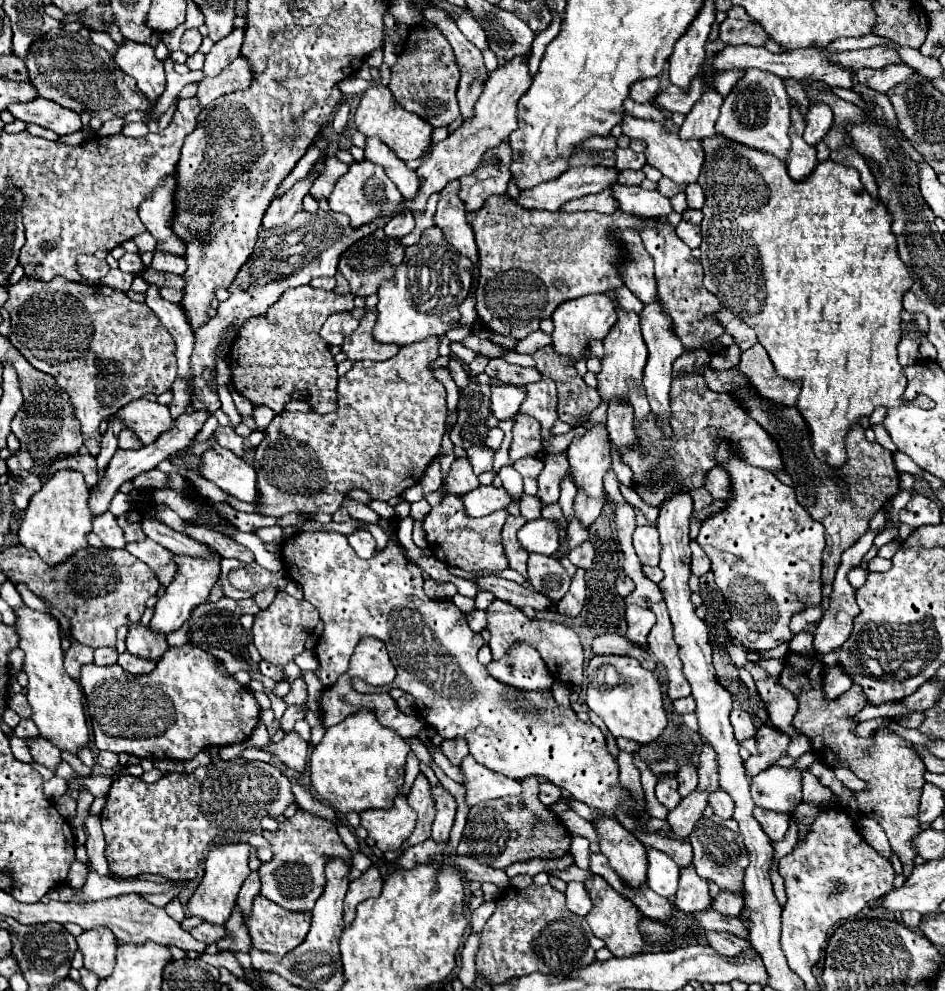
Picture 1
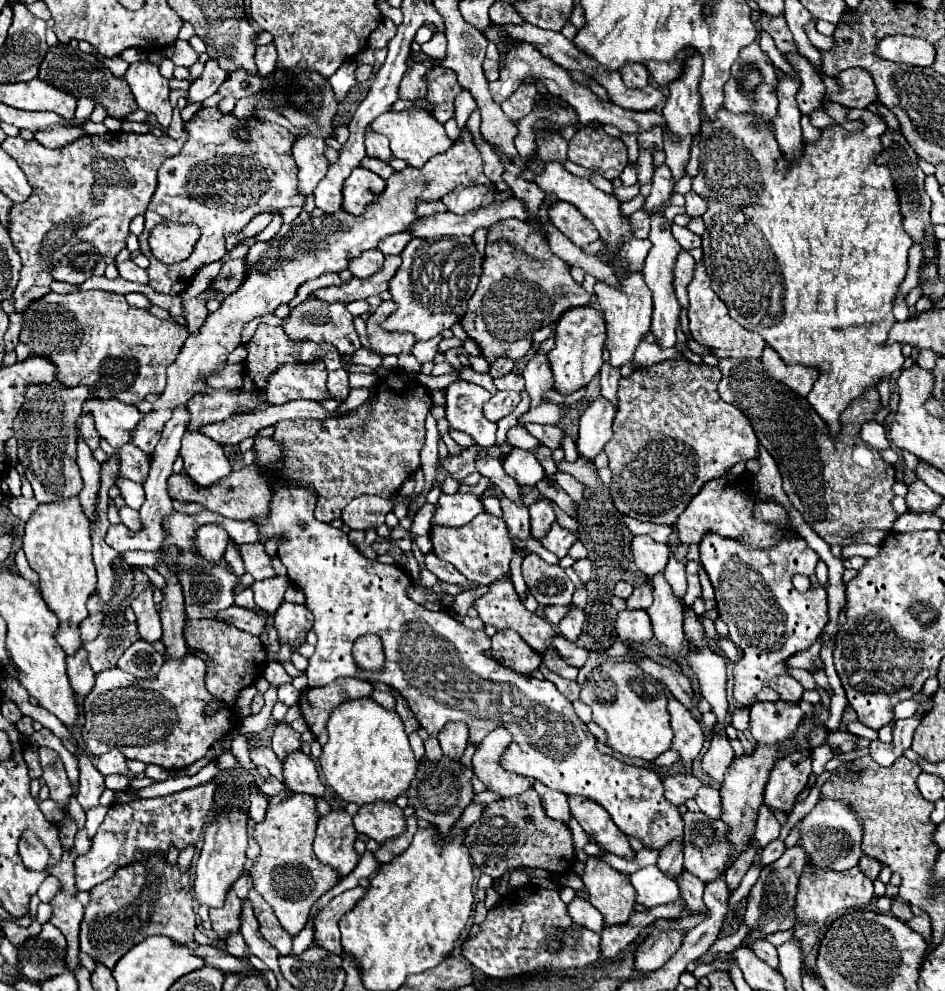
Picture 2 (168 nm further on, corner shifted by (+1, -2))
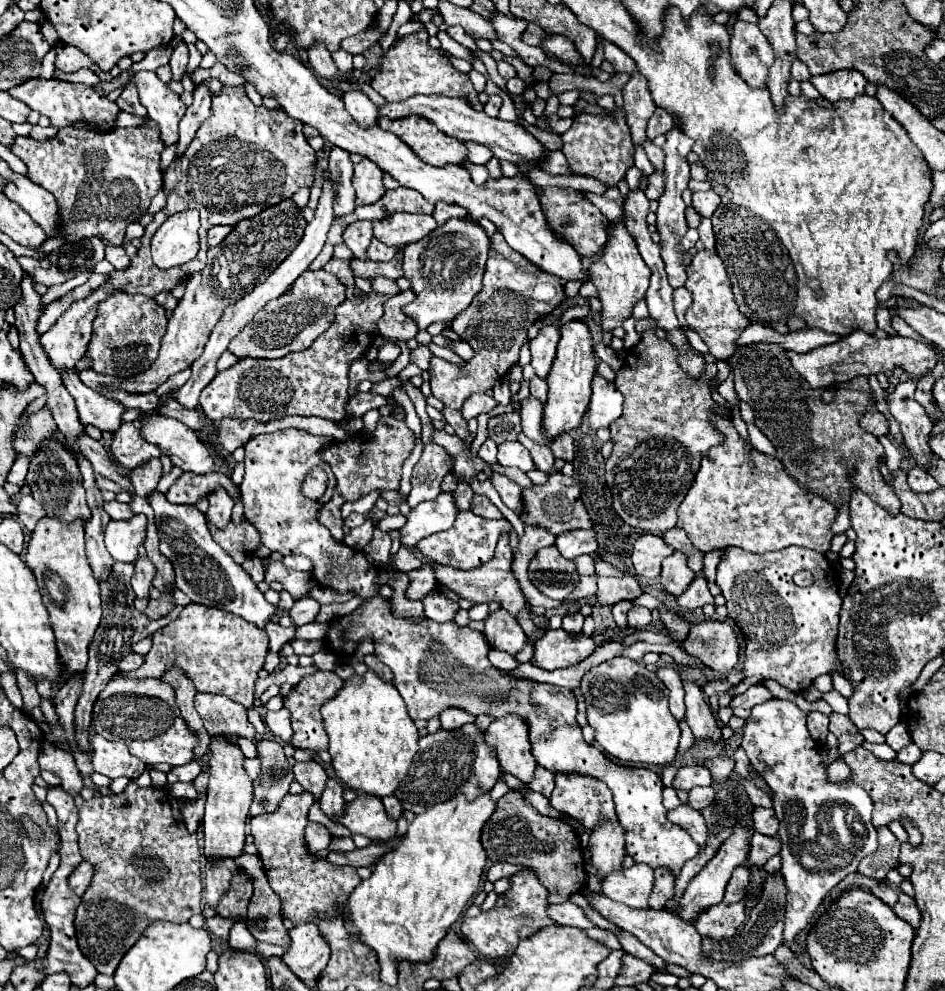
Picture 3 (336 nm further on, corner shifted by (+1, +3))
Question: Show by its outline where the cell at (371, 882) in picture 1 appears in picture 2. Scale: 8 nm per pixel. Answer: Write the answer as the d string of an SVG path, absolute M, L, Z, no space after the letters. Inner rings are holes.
M354 887L350 891L344 891L342 895L334 897L328 905L324 905L316 917L314 917L314 943L322 947L328 953L342 953L340 945L340 929L338 921L342 919L344 913L348 913L362 897L364 897L362 887Z

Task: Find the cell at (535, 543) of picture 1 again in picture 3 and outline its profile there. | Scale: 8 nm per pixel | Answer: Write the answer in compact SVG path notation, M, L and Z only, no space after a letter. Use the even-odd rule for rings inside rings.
M570 530L562 532L562 536L556 538L554 546L560 550L564 558L576 558L582 554L592 554L596 552L596 534L592 530Z

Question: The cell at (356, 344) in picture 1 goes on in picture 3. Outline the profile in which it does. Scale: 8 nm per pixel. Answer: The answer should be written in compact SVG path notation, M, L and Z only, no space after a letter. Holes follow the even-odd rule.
M404 290L396 296L392 296L390 300L386 300L384 304L384 314L378 320L378 334L384 336L386 340L410 340L418 334L416 322L408 316L404 316L402 306L406 306L408 302L414 300L414 292L412 290Z

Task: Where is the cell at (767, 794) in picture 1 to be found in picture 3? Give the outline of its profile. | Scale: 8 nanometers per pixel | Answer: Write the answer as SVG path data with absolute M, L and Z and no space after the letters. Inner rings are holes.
M772 698L764 704L754 706L744 726L742 748L746 750L752 766L764 776L768 786L774 790L774 812L780 820L778 836L782 840L782 852L780 852L782 874L788 888L784 944L792 946L796 942L796 936L808 926L812 914L816 912L828 890L836 886L844 876L856 872L860 860L878 848L878 834L870 822L872 800L862 786L856 784L832 786L830 782L826 782L826 770L820 766L818 744L810 738L806 730L806 714L790 700Z

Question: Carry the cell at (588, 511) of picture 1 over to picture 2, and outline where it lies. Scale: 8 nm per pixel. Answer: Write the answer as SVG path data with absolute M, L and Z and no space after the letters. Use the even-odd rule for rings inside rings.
M556 471L556 473L552 475L552 481L556 481L556 483L572 497L572 501L580 503L580 499L582 499L582 489L584 489L580 481L576 481L572 475L568 475L568 473L564 473L564 471Z

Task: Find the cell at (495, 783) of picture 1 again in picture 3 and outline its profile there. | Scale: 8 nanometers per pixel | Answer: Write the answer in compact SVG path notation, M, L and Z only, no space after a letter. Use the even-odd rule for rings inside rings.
M504 716L486 728L486 744L492 744L502 772L530 784L534 778L536 760L530 752L528 726L518 716Z

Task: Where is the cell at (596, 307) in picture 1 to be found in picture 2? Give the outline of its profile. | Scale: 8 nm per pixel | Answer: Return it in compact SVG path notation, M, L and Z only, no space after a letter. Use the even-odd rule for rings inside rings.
M592 307L568 309L556 327L556 345L548 353L552 373L554 373L554 389L560 395L570 395L582 387L586 387L594 375L598 375L602 367L602 349L606 339L606 323L602 321L602 313Z

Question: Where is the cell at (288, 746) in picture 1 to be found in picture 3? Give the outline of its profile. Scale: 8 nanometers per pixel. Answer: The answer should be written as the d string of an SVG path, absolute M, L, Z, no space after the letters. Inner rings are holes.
M316 760L296 762L294 768L292 768L292 772L294 772L296 782L298 782L304 790L312 792L316 800L322 796L322 790L324 790L324 786L326 786L326 782L328 782L328 774L326 774L326 770L324 770Z

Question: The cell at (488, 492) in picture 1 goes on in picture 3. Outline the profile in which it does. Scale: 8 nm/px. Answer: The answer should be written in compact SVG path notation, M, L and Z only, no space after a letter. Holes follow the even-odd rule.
M444 492L436 500L422 502L410 510L408 522L400 528L400 540L406 546L418 544L422 538L448 530L458 514L454 492Z

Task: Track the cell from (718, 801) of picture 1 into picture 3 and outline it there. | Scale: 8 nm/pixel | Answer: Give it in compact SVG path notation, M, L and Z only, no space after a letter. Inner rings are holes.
M698 786L698 788L692 788L688 792L688 806L696 808L696 810L702 810L702 808L708 808L716 798L716 792L712 786L704 788L704 786Z

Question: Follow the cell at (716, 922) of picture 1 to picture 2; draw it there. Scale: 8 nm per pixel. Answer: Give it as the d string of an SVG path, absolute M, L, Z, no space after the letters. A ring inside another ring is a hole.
M752 941L752 949L762 961L766 961L770 967L778 969L778 955L776 955L776 947L772 943L768 943L768 941Z

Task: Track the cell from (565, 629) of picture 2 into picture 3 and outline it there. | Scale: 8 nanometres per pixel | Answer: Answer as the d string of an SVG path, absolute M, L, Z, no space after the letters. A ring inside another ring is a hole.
M564 628L554 632L546 632L534 644L534 658L532 662L544 670L568 668L586 660L596 650L596 644L590 636L580 632L578 636L570 636Z

